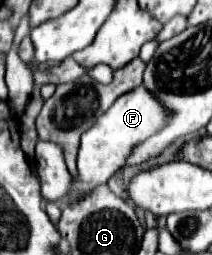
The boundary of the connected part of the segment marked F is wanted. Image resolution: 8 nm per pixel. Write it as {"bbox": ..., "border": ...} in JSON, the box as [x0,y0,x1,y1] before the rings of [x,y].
{"bbox":[64,86,166,204],"border":[[[144,86],[134,88],[132,92],[126,92],[112,104],[112,108],[102,114],[94,126],[82,134],[80,150],[78,150],[78,176],[72,180],[72,190],[66,194],[64,202],[74,204],[82,198],[90,196],[92,190],[100,184],[106,184],[124,164],[124,156],[128,156],[132,144],[138,144],[140,140],[146,140],[152,136],[152,132],[158,132],[164,126],[166,112],[148,96],[148,90]]]}

